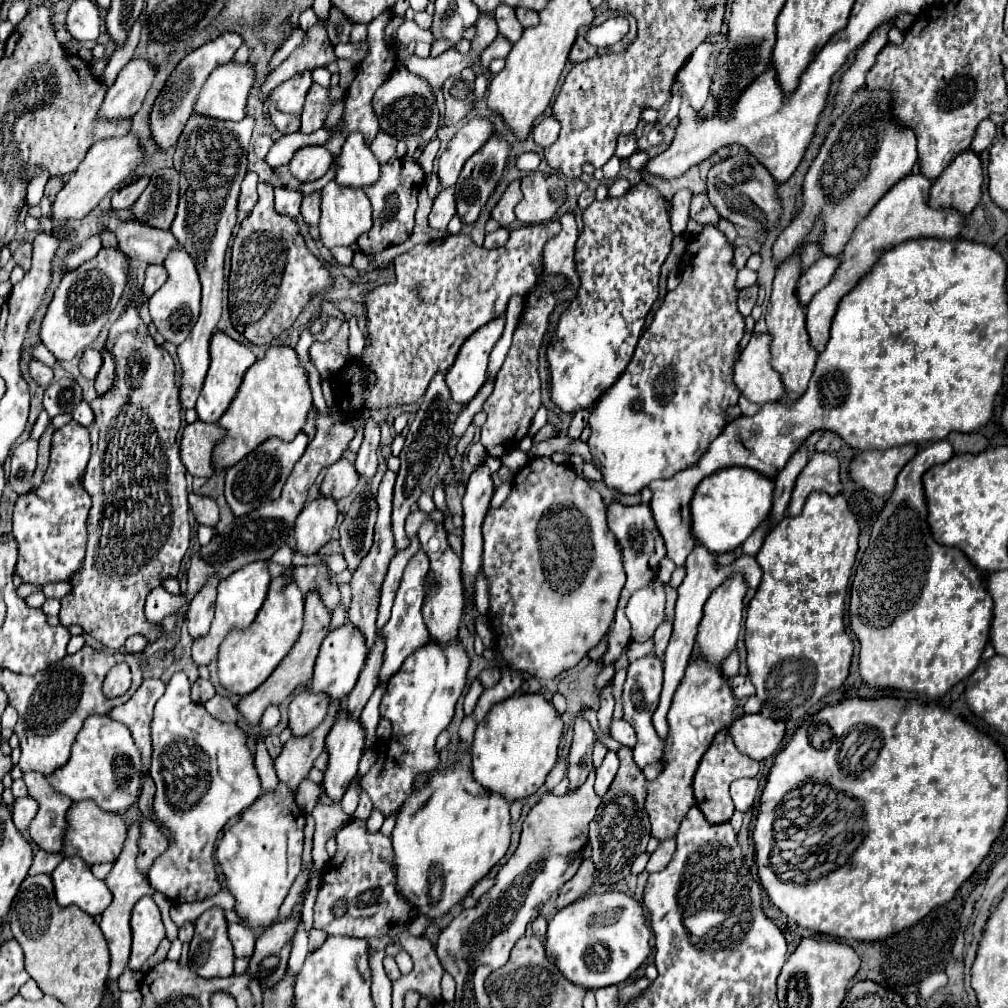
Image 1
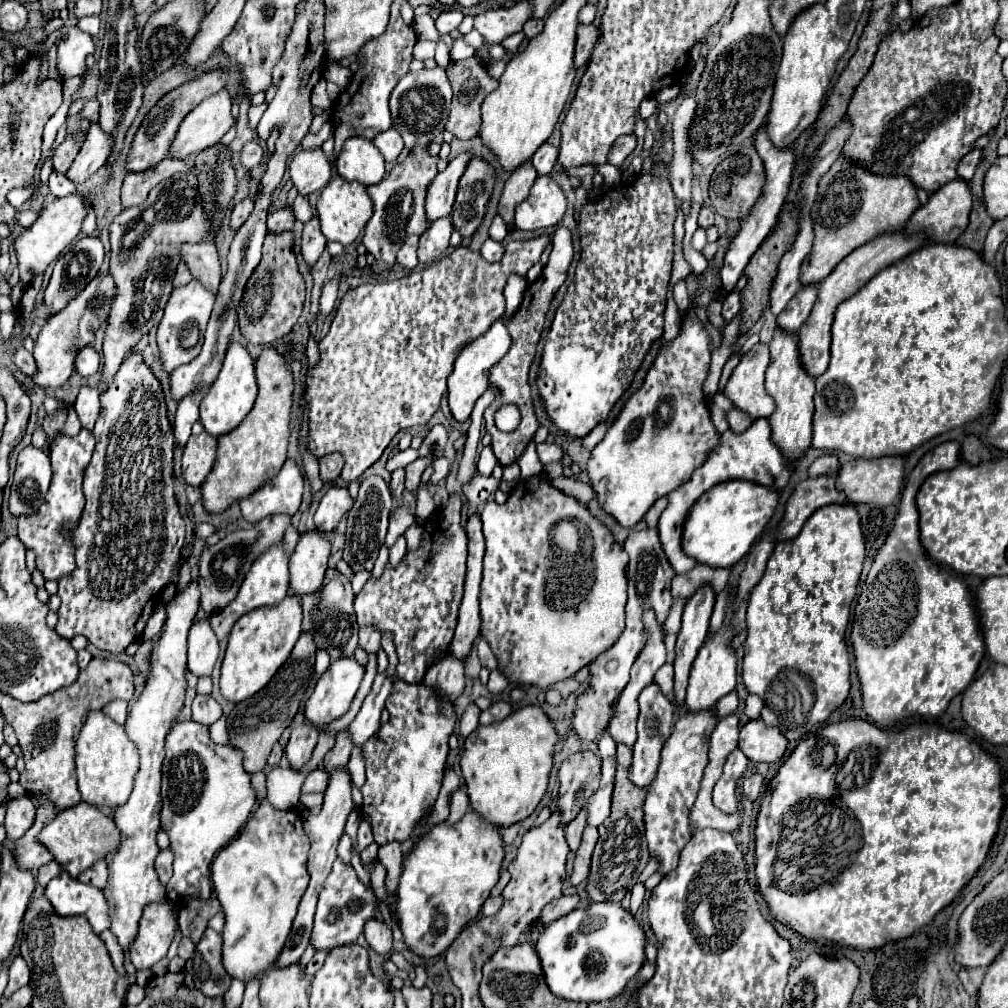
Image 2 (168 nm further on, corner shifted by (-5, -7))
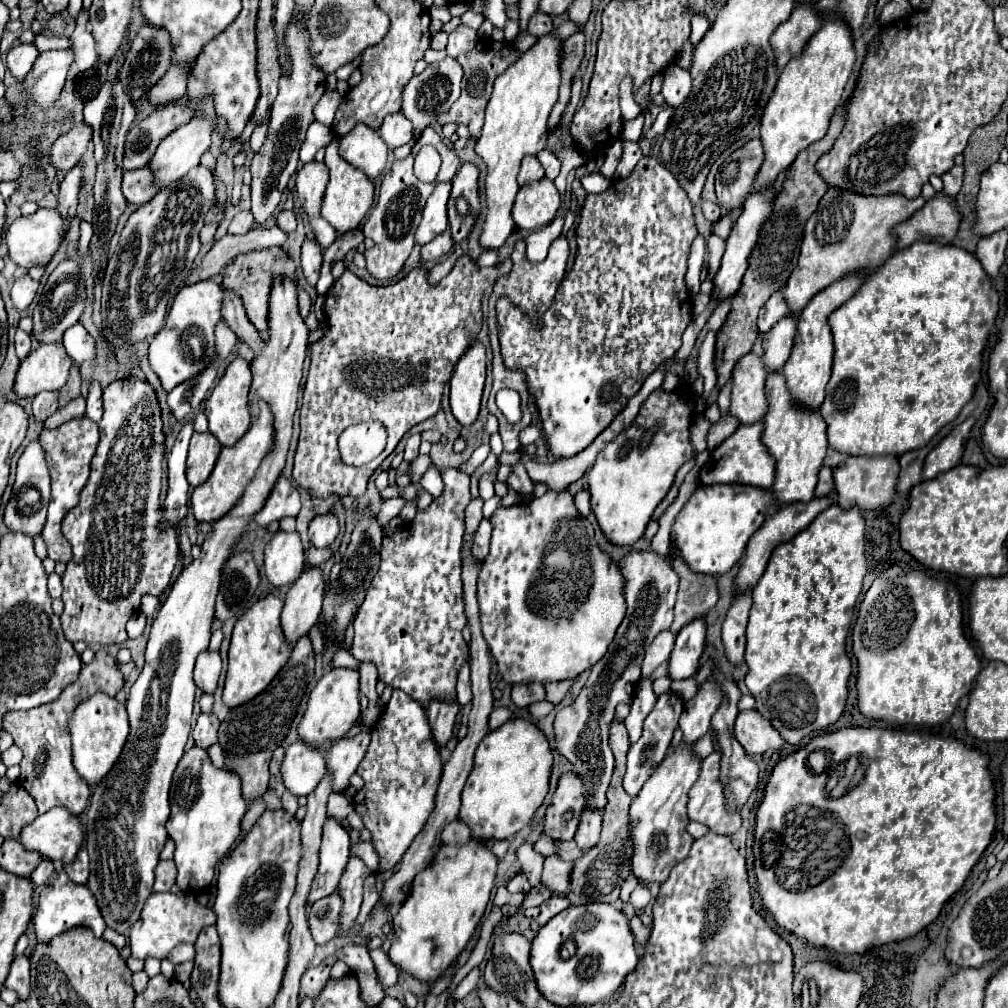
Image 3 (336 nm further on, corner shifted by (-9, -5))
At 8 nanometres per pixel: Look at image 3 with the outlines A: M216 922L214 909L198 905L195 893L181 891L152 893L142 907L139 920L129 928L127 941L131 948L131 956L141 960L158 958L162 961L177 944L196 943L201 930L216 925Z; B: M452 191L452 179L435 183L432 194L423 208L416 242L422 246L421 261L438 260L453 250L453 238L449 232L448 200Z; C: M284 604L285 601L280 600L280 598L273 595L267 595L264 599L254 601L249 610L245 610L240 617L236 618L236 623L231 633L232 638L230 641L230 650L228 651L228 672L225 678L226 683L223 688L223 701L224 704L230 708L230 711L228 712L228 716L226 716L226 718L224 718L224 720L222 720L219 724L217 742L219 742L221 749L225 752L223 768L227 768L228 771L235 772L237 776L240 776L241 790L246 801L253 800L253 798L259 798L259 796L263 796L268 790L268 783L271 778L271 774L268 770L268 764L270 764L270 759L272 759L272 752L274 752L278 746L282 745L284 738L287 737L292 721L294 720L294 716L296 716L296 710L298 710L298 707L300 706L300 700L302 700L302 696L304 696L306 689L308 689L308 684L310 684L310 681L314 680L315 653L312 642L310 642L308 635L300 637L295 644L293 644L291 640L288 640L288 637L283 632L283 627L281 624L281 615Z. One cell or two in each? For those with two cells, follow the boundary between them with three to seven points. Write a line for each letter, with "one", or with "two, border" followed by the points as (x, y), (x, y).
A: one
B: two, border (448, 229), (436, 235), (422, 246)
C: two, border (294, 644), (289, 657), (270, 683), (254, 697), (230, 709)

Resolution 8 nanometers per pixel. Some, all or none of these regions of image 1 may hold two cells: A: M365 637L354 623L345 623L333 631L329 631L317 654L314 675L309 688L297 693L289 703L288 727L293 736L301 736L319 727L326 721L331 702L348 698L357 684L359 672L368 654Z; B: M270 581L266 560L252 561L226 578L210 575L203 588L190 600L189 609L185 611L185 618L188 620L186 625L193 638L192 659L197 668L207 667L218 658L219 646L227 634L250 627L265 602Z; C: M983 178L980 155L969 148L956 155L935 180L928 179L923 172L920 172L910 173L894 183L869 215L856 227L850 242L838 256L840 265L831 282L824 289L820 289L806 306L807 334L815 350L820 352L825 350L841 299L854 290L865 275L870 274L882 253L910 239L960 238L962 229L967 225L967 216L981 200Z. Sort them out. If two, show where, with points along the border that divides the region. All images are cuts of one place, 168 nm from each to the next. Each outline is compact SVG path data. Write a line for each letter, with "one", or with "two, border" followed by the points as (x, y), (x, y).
A: two, border (309, 688), (314, 691), (324, 691), (332, 701)
B: two, border (222, 578), (217, 585), (213, 617), (210, 625), (204, 634), (193, 639)
C: two, border (932, 180), (927, 201), (936, 207), (953, 206), (966, 216)

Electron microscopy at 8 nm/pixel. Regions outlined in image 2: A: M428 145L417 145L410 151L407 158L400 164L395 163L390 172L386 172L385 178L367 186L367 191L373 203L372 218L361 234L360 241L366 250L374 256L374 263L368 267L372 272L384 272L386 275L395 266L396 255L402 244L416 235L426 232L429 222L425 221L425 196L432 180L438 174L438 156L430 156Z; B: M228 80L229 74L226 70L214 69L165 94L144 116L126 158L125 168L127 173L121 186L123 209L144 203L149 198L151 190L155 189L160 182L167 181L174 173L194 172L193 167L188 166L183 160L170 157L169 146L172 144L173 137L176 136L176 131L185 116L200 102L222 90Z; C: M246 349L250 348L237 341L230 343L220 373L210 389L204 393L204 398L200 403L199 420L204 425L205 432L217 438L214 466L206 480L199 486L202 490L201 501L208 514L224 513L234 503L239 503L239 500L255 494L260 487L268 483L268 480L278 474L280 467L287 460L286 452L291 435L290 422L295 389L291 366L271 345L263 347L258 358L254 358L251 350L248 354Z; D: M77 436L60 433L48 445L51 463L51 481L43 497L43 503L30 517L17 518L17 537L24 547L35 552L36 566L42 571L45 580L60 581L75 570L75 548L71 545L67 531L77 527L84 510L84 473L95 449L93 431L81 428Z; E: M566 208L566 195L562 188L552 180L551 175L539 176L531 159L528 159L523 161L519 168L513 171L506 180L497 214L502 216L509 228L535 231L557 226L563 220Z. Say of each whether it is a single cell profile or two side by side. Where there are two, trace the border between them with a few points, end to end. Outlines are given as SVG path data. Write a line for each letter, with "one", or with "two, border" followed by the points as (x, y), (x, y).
A: one
B: two, border (169, 157), (165, 156), (155, 165), (146, 169), (129, 171), (127, 173)
C: two, border (254, 358), (253, 365), (257, 393), (253, 405), (238, 426), (222, 434), (217, 439)
D: one
E: two, border (539, 176), (531, 185), (529, 194), (514, 209), (512, 215), (513, 226)

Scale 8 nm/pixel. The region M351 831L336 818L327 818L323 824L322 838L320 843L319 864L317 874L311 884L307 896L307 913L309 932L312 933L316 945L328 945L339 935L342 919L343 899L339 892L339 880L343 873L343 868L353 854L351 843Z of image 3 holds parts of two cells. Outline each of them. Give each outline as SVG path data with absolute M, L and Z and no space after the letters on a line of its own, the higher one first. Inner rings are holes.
M327 818L323 824L317 874L307 896L307 905L332 895L339 889L343 868L353 854L351 831L336 818Z
M337 889L332 895L307 905L309 932L316 945L328 945L339 935L343 899Z

